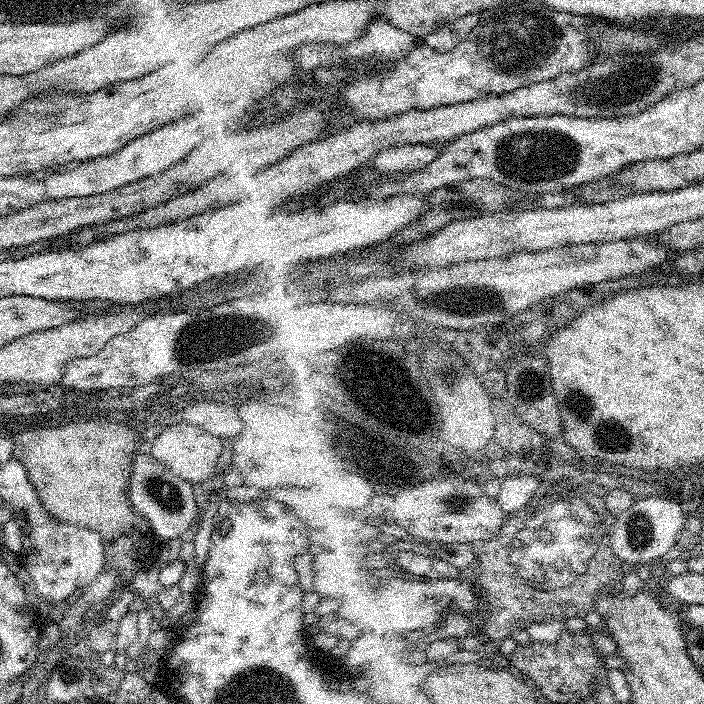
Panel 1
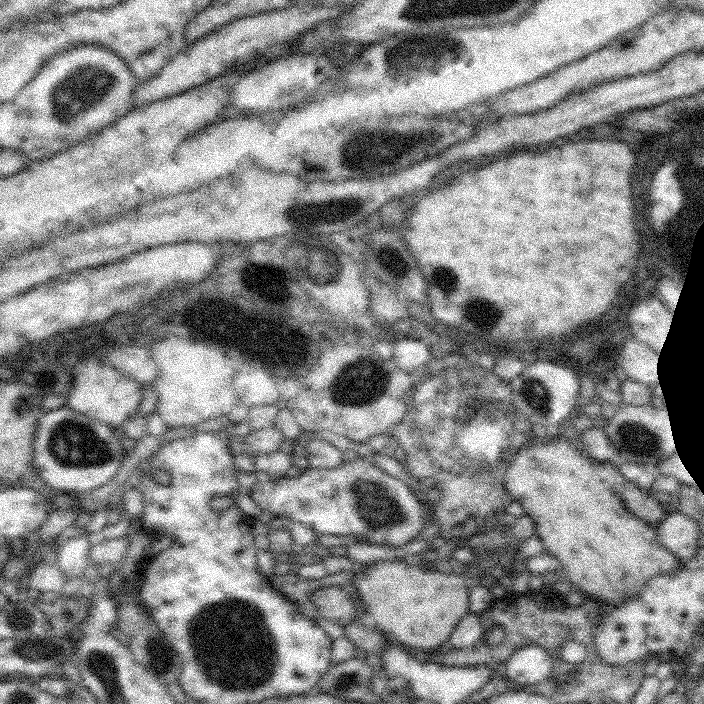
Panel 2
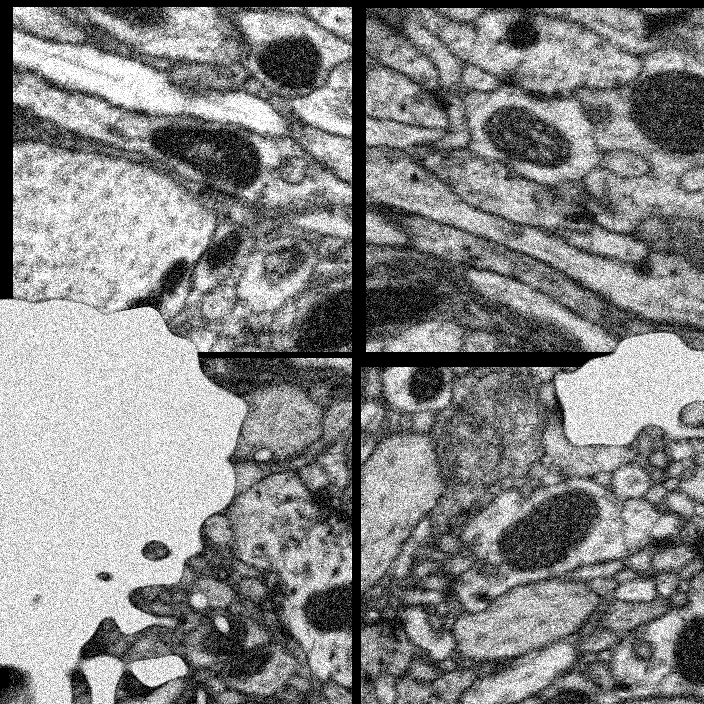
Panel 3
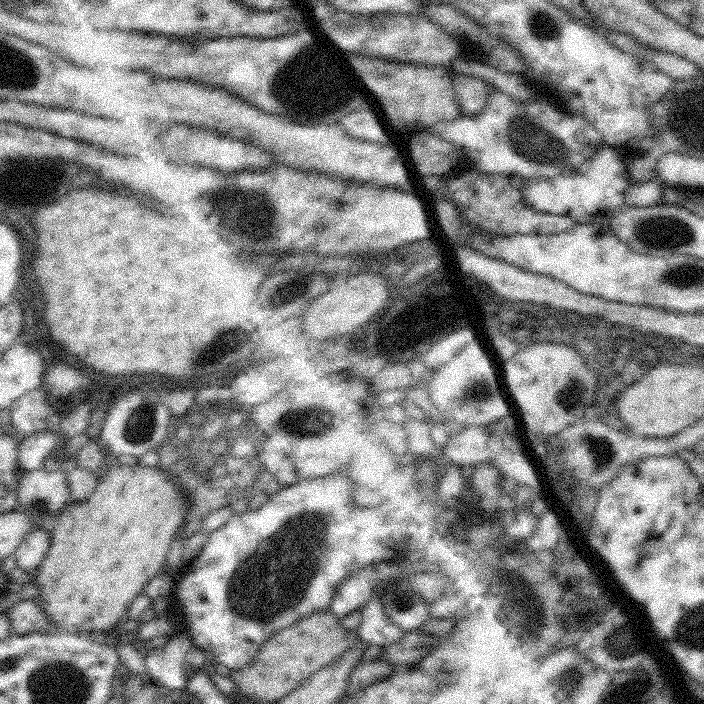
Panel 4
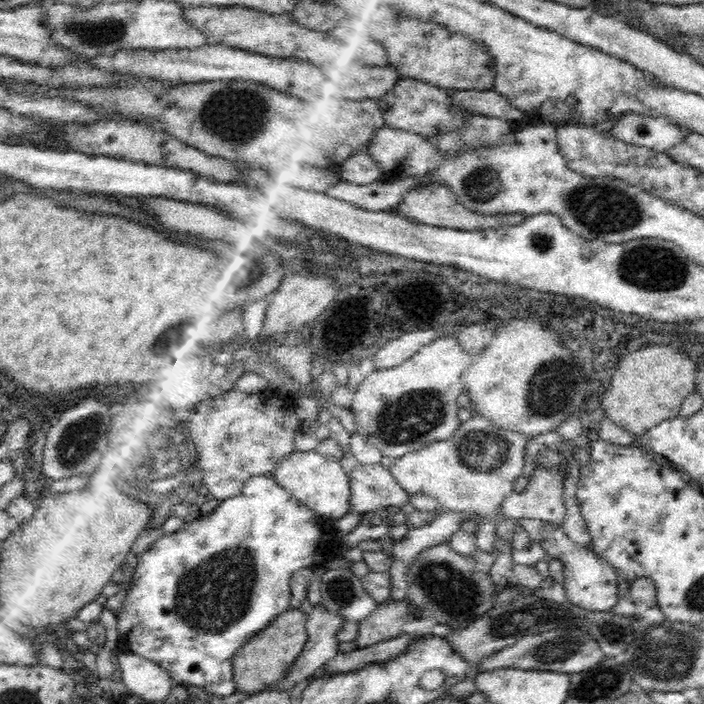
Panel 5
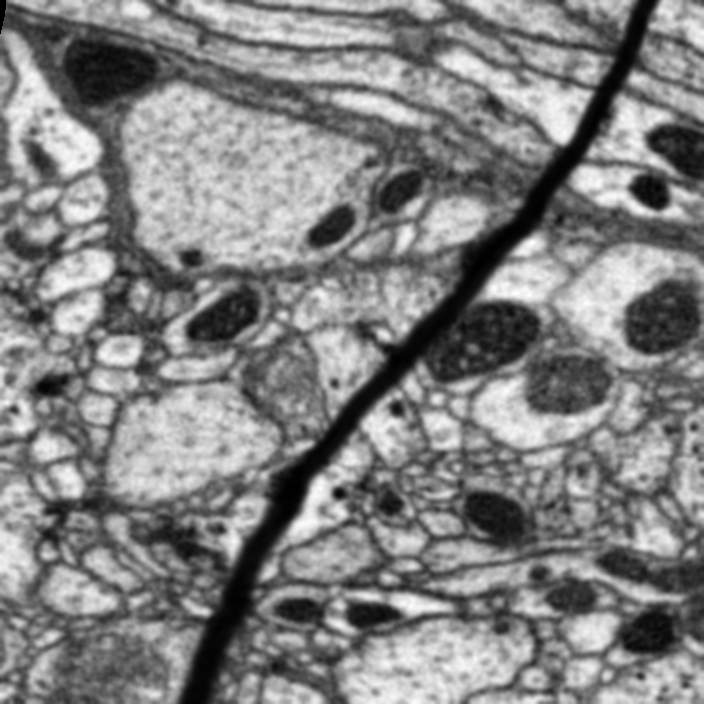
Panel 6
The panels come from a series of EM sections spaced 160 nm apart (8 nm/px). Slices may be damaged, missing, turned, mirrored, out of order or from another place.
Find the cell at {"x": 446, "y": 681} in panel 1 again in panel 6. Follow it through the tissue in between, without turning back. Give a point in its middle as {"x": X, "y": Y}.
{"x": 336, "y": 557}

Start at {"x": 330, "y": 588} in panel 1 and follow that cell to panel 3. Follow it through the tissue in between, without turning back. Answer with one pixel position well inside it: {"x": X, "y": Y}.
{"x": 580, "y": 523}

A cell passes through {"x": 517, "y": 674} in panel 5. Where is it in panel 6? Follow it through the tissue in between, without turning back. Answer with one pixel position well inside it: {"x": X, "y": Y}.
{"x": 590, "y": 633}

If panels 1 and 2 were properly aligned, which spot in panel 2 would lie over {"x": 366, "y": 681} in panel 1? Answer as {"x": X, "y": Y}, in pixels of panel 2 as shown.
{"x": 321, "y": 606}

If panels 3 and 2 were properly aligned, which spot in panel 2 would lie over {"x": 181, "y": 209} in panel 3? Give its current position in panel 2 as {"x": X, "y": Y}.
{"x": 423, "y": 200}

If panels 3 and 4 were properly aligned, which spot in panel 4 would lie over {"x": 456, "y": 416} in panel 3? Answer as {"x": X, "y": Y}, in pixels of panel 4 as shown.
{"x": 165, "y": 466}

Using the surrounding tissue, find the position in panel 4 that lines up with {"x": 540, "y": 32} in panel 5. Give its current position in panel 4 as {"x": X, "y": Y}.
{"x": 609, "y": 59}

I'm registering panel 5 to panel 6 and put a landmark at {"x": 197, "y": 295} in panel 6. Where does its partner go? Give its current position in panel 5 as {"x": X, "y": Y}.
{"x": 68, "y": 400}

